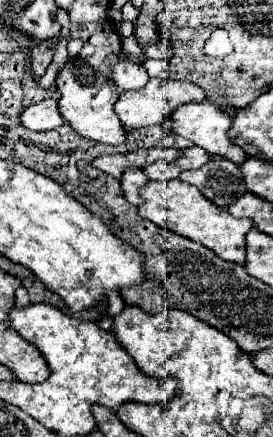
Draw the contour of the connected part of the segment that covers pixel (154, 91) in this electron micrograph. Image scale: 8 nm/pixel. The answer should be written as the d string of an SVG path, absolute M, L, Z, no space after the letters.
M159 76L159 78L151 78L147 86L141 90L129 90L121 94L119 100L115 102L115 114L119 116L119 120L123 122L127 130L135 130L135 128L163 124L163 120L179 106L197 104L197 102L207 102L203 88L191 82L181 82L181 80L171 80L167 76Z

